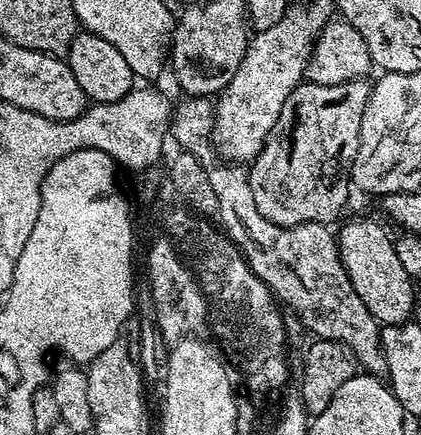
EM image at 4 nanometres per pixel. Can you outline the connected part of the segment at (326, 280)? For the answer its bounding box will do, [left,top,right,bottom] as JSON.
[210,163,386,374]

